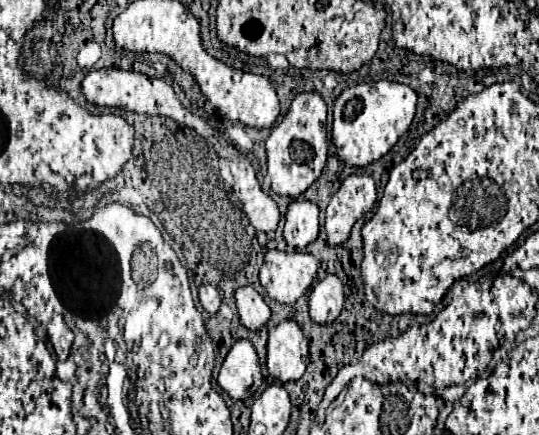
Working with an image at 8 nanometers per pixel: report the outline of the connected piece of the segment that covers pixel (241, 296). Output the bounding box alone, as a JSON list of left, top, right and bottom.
[235,286,271,330]

